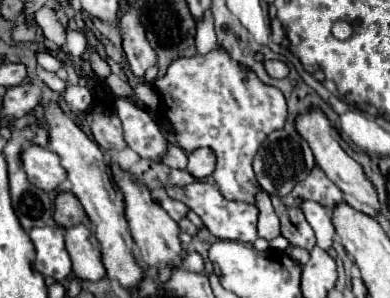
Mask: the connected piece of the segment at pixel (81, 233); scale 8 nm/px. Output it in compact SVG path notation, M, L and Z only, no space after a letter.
M87 222L65 228L65 244L73 262L73 274L81 280L101 280L107 272L99 256L99 242Z

